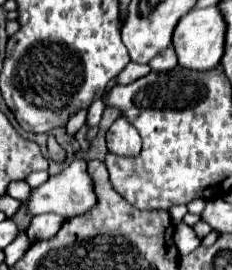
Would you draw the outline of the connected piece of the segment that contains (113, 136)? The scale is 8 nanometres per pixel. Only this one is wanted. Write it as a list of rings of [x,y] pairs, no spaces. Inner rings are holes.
[[[118,117],[114,121],[114,125],[106,135],[106,141],[108,151],[118,157],[136,157],[142,151],[142,139],[138,131],[124,117]]]

